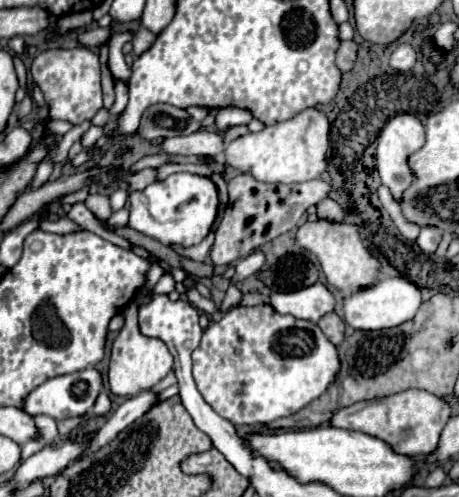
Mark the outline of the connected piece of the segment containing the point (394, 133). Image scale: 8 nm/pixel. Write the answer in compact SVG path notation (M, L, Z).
M410 113L392 117L382 127L382 131L378 135L378 165L376 165L376 169L380 173L382 183L390 189L390 193L392 193L396 203L402 203L404 191L412 185L414 171L408 167L408 159L410 159L410 155L414 155L424 145L424 139L426 139L426 131L424 131L422 123Z

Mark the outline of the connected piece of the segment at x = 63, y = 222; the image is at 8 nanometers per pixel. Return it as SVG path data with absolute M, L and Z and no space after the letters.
M62 217L58 221L46 221L40 229L48 231L48 233L76 233L76 231L84 231L84 227L80 227L78 223L74 223L68 217Z

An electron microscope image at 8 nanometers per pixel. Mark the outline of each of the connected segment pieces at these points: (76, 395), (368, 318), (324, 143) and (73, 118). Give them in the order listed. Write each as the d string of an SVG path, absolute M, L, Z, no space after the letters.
M88 367L88 369L82 369L78 373L70 373L70 375L60 375L60 377L54 377L54 379L48 379L46 383L42 383L40 387L36 387L34 391L30 391L26 397L24 397L24 403L22 403L22 409L28 413L28 415L50 415L54 419L66 419L66 417L80 417L84 415L88 409L92 409L98 393L102 389L102 377L100 373L94 369L94 367Z
M402 277L394 279L380 279L374 287L356 291L348 297L344 297L344 321L354 329L390 329L398 327L400 323L406 323L408 319L414 319L418 307L420 307L420 289Z
M306 107L292 119L266 125L258 133L242 135L232 141L226 151L226 163L242 173L250 173L266 183L300 183L320 177L328 167L330 147L330 121L316 107Z
M88 47L76 49L46 49L30 67L34 83L42 89L48 103L50 119L70 121L74 125L92 119L102 107L102 83L100 83L100 61L98 53Z

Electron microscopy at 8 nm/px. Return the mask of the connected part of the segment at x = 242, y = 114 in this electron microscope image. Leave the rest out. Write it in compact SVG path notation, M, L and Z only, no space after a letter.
M238 107L218 109L218 113L216 113L216 129L226 131L228 127L234 127L234 125L246 125L250 119L252 119L252 113L246 111L246 109L238 109Z

